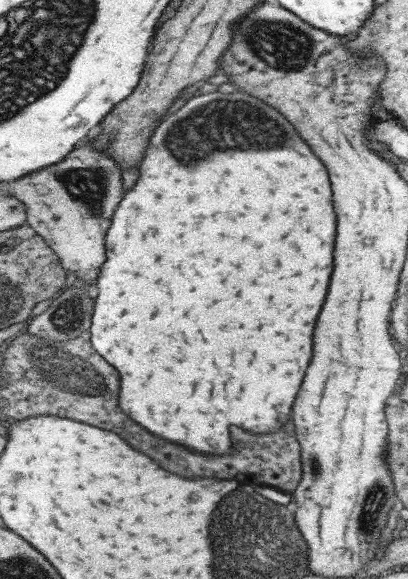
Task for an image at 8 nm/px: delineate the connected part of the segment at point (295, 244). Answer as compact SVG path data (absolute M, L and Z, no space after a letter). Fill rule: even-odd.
M214 91L193 96L176 114L158 126L156 136L148 146L146 160L142 162L140 180L126 194L128 196L114 214L114 224L106 236L108 260L96 284L100 294L95 299L93 324L89 330L94 348L102 352L102 356L106 356L106 360L110 360L118 372L122 372L122 410L148 432L168 442L186 446L194 452L218 456L234 452L236 444L232 440L230 426L238 426L254 434L270 434L280 430L280 426L284 428L292 416L292 406L296 402L298 390L302 388L304 372L308 370L314 356L314 342L310 340L314 340L314 328L322 312L320 306L326 302L330 278L334 272L338 216L334 210L328 168L280 110L270 108L270 104L250 96L246 91Z

